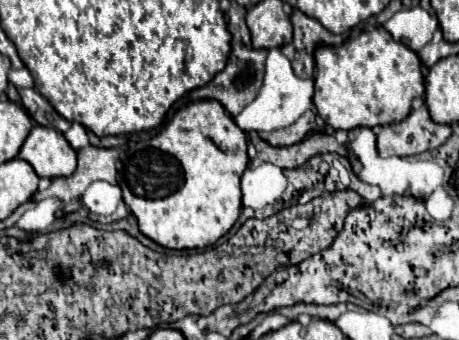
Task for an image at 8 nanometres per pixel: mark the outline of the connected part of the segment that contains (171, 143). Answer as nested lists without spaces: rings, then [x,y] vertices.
[[[198,100],[180,108],[174,118],[156,134],[138,140],[122,154],[118,184],[124,202],[138,220],[142,234],[164,248],[206,248],[222,238],[242,212],[240,176],[248,166],[248,138],[226,108],[216,100]]]

